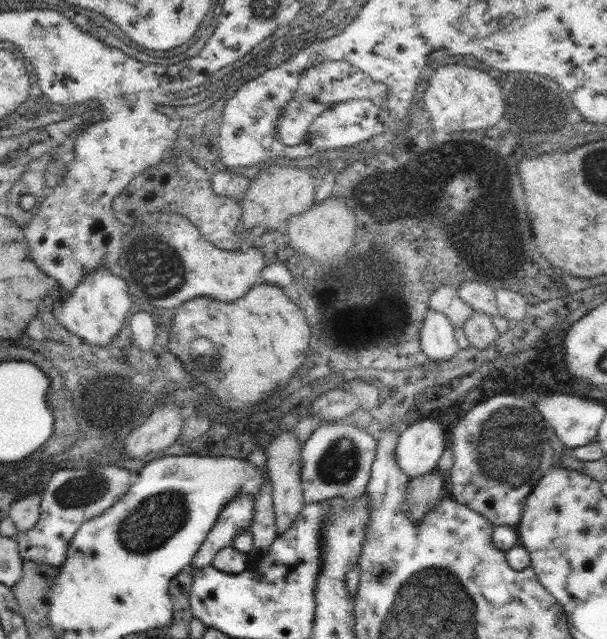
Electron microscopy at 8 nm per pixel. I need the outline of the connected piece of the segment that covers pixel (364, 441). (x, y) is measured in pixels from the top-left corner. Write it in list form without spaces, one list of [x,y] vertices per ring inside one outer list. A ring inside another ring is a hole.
[[[349,419],[341,423],[321,423],[301,447],[299,479],[303,499],[307,503],[323,503],[325,499],[353,499],[363,495],[367,491],[375,453],[375,437],[353,427]]]

